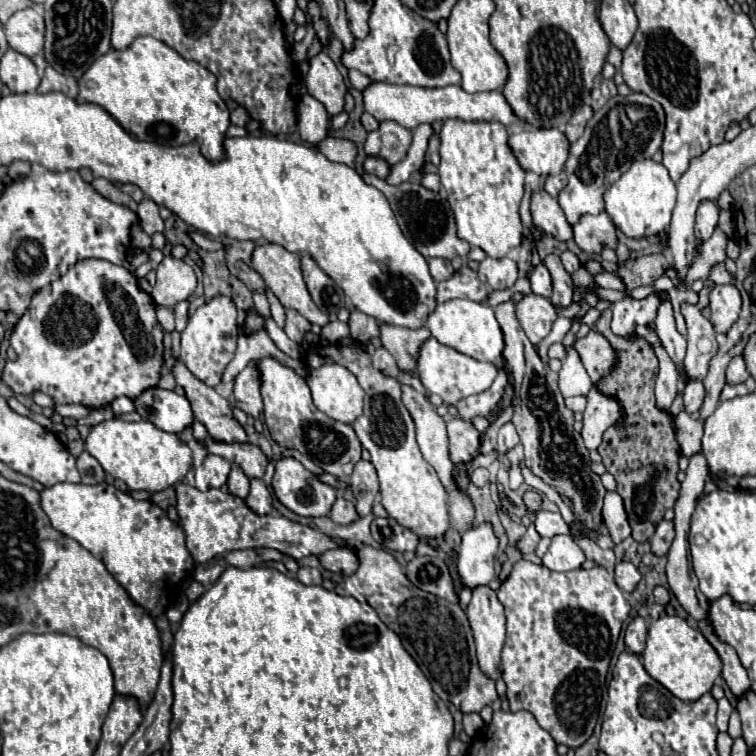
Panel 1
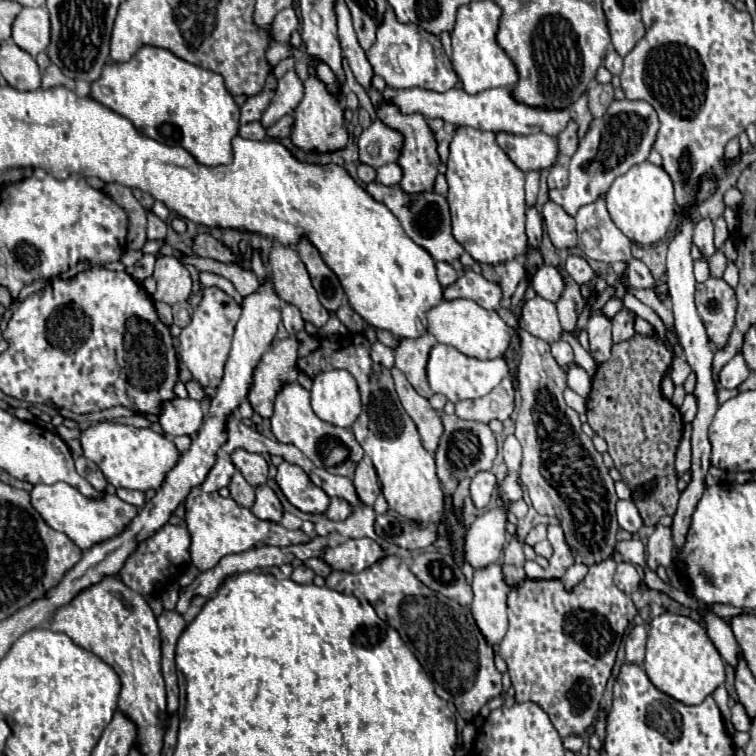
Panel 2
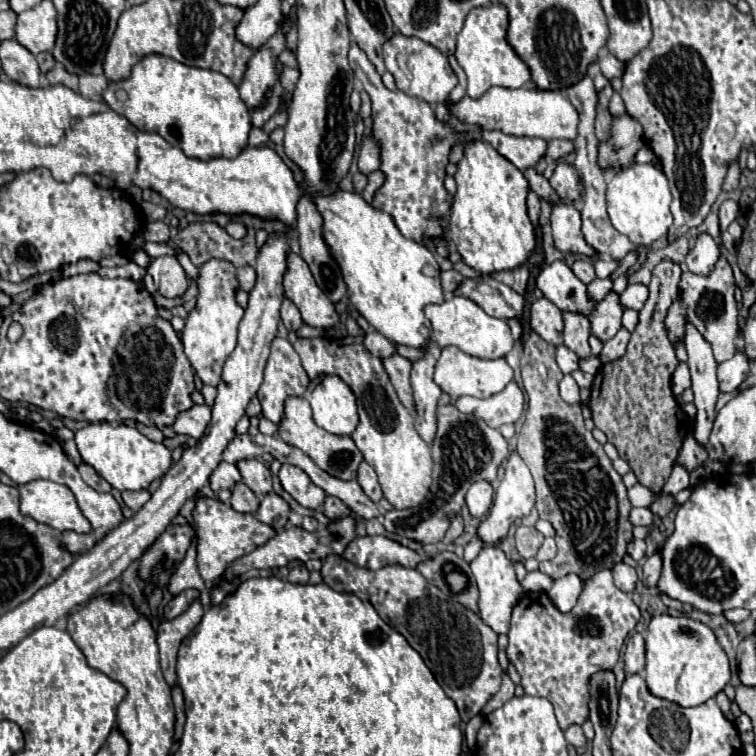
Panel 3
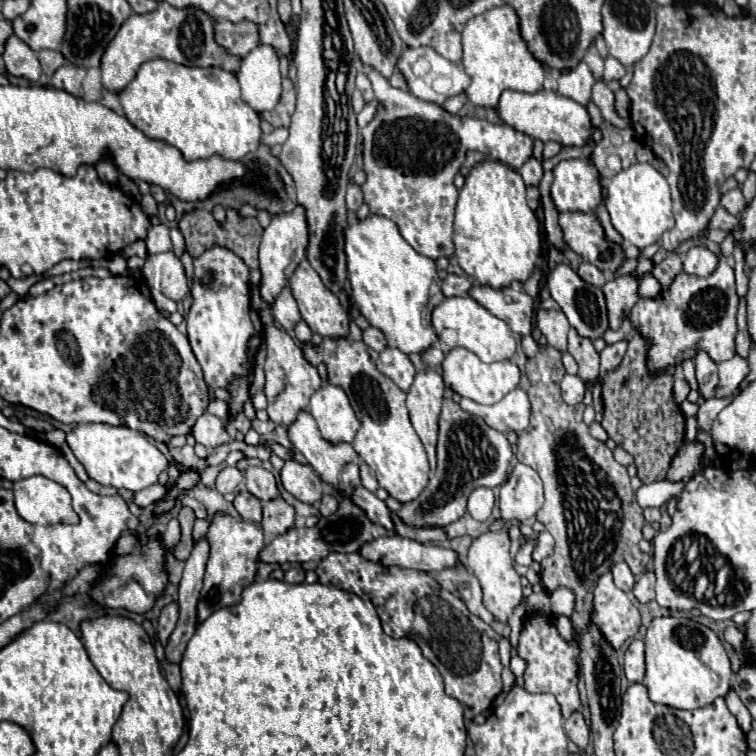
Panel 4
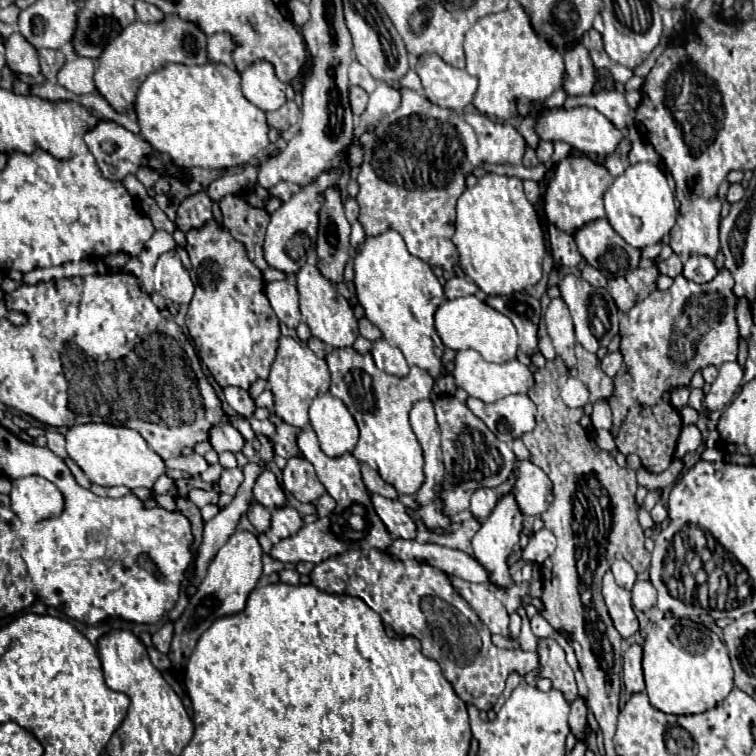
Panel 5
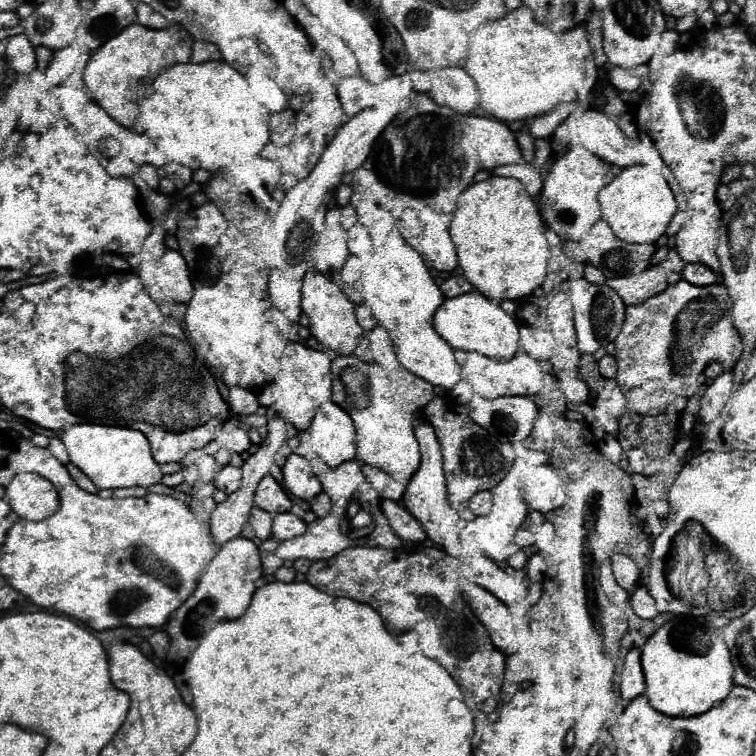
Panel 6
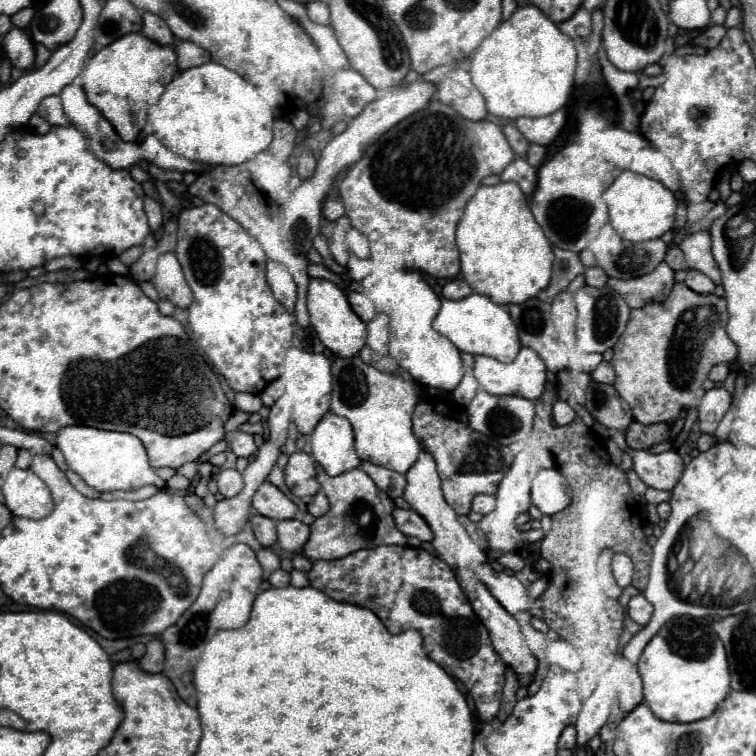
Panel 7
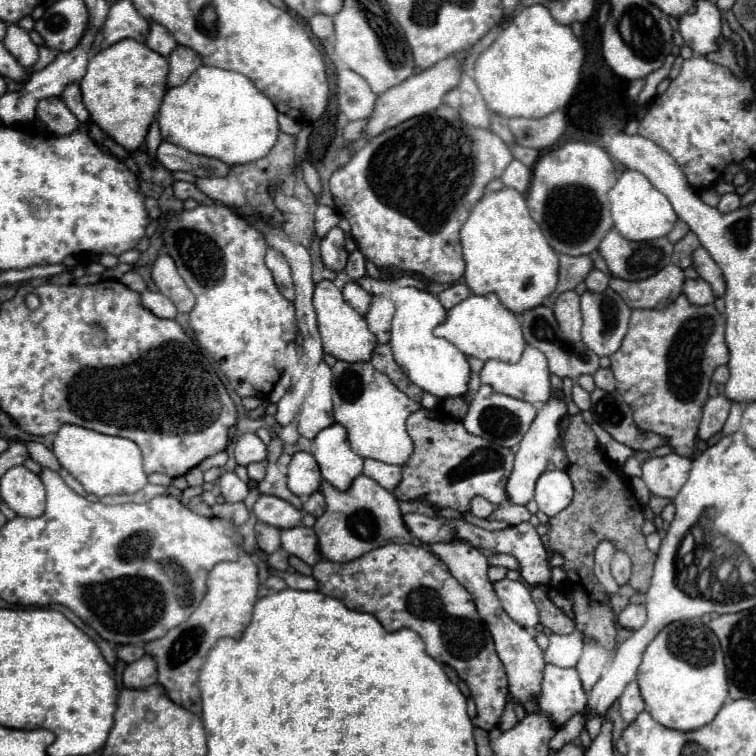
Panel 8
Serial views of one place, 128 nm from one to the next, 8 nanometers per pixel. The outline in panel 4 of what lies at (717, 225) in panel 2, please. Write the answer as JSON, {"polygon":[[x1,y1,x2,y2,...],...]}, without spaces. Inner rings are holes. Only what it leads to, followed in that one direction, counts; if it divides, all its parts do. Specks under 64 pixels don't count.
{"polygon":[[734,188,734,190,726,192,726,194,722,194,722,202,720,202,720,204,722,204,730,214,738,216,738,212,744,208,744,196,742,196,740,188]]}

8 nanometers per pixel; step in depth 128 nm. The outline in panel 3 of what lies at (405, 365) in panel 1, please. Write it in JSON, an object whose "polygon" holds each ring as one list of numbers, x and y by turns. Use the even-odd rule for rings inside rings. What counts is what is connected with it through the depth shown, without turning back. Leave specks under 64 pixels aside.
{"polygon":[[428,340,426,356,412,362,412,390,414,390,414,426,426,444,432,444,436,434,436,408,440,400,440,386,434,382,434,366,440,356,436,342]]}

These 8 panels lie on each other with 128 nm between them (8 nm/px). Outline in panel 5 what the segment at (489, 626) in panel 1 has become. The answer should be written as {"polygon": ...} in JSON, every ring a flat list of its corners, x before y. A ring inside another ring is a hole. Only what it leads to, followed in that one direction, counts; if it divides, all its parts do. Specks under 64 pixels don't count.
{"polygon":[[510,490,508,494,500,496,496,508,492,510,492,514,488,516,488,520,480,526,480,530,472,538,474,558,490,572,492,582,496,582,498,586,504,586,504,588,512,586,512,580,508,578,508,556,514,554,522,530,524,530,522,512,520,512,520,508,516,504,516,494]]}

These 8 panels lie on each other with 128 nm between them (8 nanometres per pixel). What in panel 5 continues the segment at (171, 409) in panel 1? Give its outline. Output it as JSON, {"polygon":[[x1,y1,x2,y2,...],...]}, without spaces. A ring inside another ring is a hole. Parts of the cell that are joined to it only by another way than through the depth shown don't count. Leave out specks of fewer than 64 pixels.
{"polygon":[[222,420,220,424,216,424,210,432,210,444,216,452,240,452,242,446,244,446,244,438,242,434,228,422,228,420]]}

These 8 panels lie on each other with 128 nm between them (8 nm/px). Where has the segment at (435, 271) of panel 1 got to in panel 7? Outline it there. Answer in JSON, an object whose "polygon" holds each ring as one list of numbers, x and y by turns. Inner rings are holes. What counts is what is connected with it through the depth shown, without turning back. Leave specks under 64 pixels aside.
{"polygon":[[454,278,454,280,446,282,446,286,442,288,442,296,448,300,462,300,470,294,472,294,472,288,462,278]]}

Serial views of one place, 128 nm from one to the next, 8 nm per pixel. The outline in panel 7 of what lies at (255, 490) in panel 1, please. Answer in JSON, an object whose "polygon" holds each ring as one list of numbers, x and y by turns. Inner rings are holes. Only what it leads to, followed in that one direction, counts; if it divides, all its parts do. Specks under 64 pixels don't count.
{"polygon":[[282,520,278,522,278,538,284,552,300,554,310,538,310,528,300,520]]}

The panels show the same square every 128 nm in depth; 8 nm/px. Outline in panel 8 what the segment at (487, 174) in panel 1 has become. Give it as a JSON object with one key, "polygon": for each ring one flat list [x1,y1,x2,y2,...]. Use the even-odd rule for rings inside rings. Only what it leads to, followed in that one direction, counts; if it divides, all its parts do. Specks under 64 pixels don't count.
{"polygon":[[512,188,484,194,462,226,460,240,466,263,463,281,474,294,496,292,508,310,522,314,540,306,556,290,558,254,530,218,524,194]]}

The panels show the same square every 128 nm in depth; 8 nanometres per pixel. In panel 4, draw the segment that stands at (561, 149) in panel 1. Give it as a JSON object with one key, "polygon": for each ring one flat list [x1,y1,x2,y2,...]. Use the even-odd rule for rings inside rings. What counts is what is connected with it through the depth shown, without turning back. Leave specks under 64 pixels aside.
{"polygon":[[364,66,366,76,372,82,376,98,382,102,378,114,374,120,362,128,362,160,364,160,364,172,366,182,362,184,364,202,370,206,370,214,384,216,388,220,394,220,402,238,422,256,426,258,450,258,454,254,454,242,452,242,452,220,454,220,454,206,458,200,458,190,454,186,454,176,460,172,460,166,464,164,468,150,484,152,488,158,498,160,502,164,508,164,512,168,520,168,528,156,532,156,532,138,514,130,508,124,492,124,488,120,480,118,468,118,466,126,464,120,454,118,450,120,450,114,432,102,420,100,412,96,408,90,400,90,390,86,386,78,382,78,376,70]]}

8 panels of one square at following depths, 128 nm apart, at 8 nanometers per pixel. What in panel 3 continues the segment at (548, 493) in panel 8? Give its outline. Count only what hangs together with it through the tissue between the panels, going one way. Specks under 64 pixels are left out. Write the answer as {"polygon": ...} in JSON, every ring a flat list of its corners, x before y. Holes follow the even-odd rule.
{"polygon":[[514,452,510,454,508,458,508,464,506,464,506,474,494,494,494,504,486,516,486,520,478,526,478,536,486,542,486,544,496,544,498,538,506,536,510,524,518,518,526,518,532,508,536,506,536,488,534,488,534,478,528,470,528,466,520,460,520,456]]}

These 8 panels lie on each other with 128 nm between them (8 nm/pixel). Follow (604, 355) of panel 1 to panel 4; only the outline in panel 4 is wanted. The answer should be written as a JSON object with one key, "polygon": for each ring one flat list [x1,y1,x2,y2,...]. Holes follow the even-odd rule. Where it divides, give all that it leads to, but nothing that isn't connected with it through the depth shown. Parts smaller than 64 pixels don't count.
{"polygon":[[624,274,624,276,612,278,604,284,602,290,604,290,604,296,606,296,608,322,610,322,612,330,620,328,622,320,628,316,632,306,640,300,640,294,638,294,640,280,642,280,642,276]]}

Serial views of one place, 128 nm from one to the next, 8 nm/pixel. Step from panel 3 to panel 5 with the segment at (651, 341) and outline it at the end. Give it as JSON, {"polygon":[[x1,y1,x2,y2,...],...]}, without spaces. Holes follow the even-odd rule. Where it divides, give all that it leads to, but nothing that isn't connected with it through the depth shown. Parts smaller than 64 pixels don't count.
{"polygon":[[672,254,668,260,660,262,658,268,660,268,660,274,666,274,666,276,670,276,670,278,676,278,678,274,682,274,682,262,680,262,678,256,674,256,674,254],[618,374,618,376,614,376,614,396,610,398,610,406,612,406,612,416,614,416,614,424,612,424,610,432,616,440,618,452,622,452,624,456,636,454,640,458,642,466,650,472,664,472,674,458,676,440,682,430,680,414,670,406,668,396,664,396,664,400,656,408,640,408,630,398,628,376]]}

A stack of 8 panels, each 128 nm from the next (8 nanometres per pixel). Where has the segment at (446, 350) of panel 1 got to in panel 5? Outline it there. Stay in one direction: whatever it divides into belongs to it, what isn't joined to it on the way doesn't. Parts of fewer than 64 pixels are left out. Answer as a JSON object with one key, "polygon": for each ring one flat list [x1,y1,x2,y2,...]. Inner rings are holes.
{"polygon":[[476,350,456,352,452,376,454,376,458,388,462,388,472,398,484,400,486,404,496,402,510,394,526,394,530,390,530,386,534,386,534,374,532,374,530,366,518,362,516,358,504,362,504,364,492,364,492,362,486,362]]}

